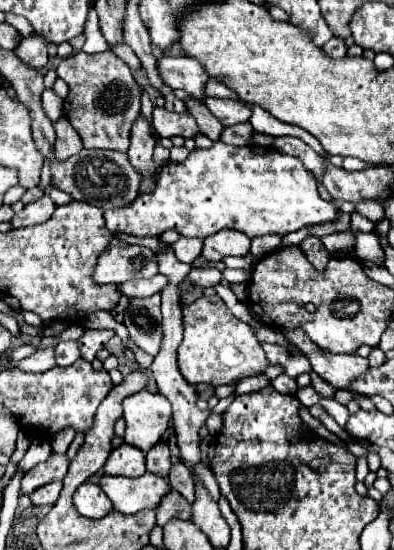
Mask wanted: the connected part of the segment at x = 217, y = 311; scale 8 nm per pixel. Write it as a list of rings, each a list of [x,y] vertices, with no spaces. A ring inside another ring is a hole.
[[[200,297],[182,309],[184,339],[178,347],[178,367],[188,383],[224,385],[242,375],[260,375],[266,367],[266,355],[256,341],[252,327],[236,319],[226,303],[218,297]]]

